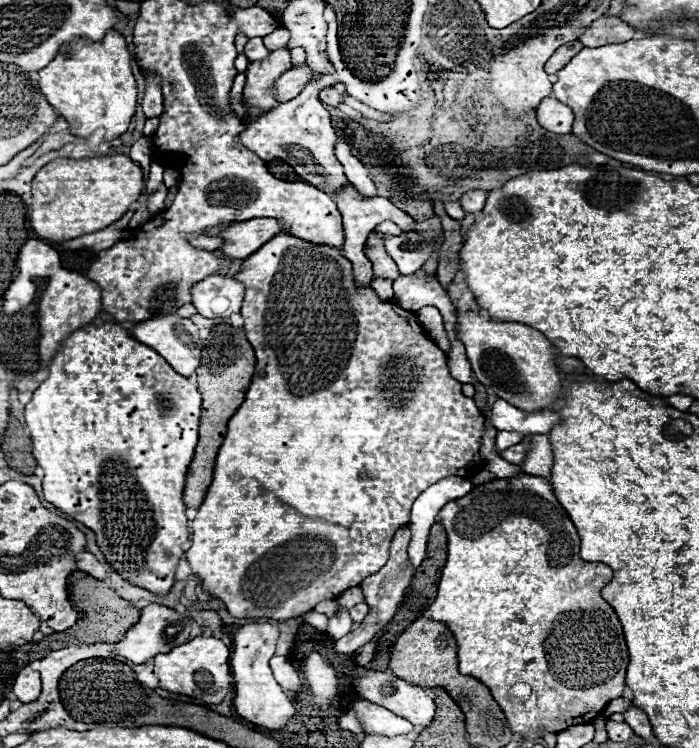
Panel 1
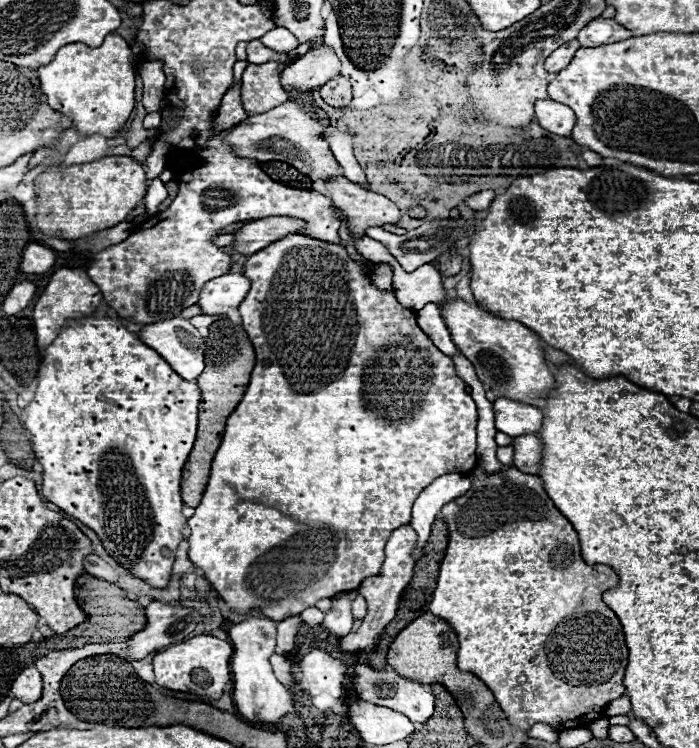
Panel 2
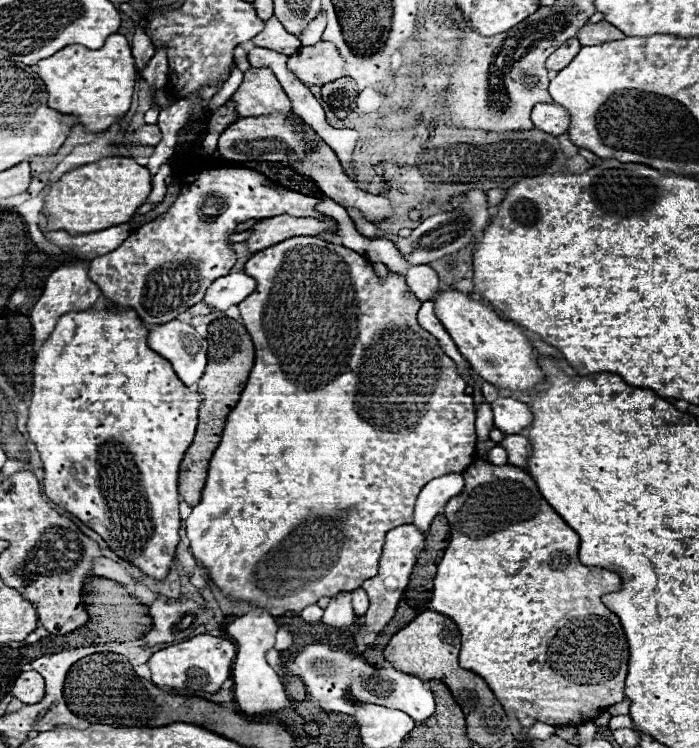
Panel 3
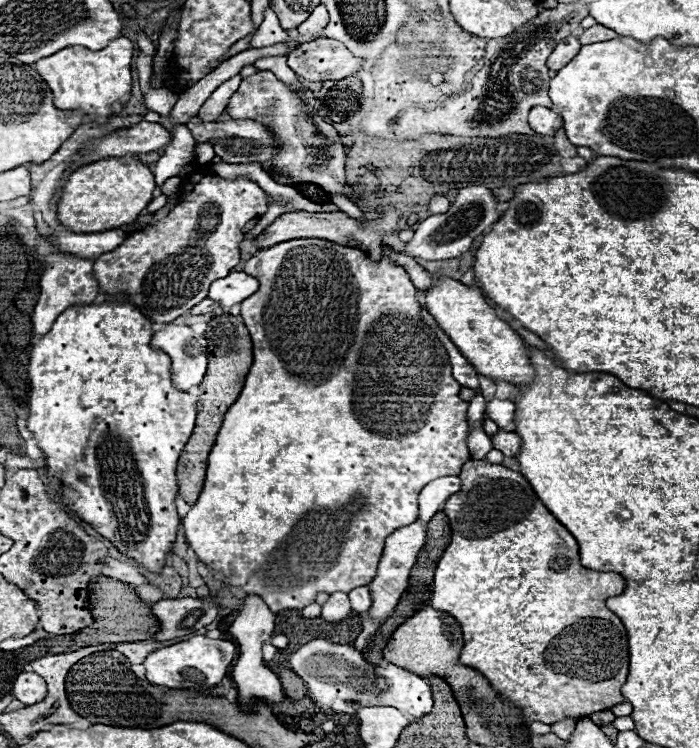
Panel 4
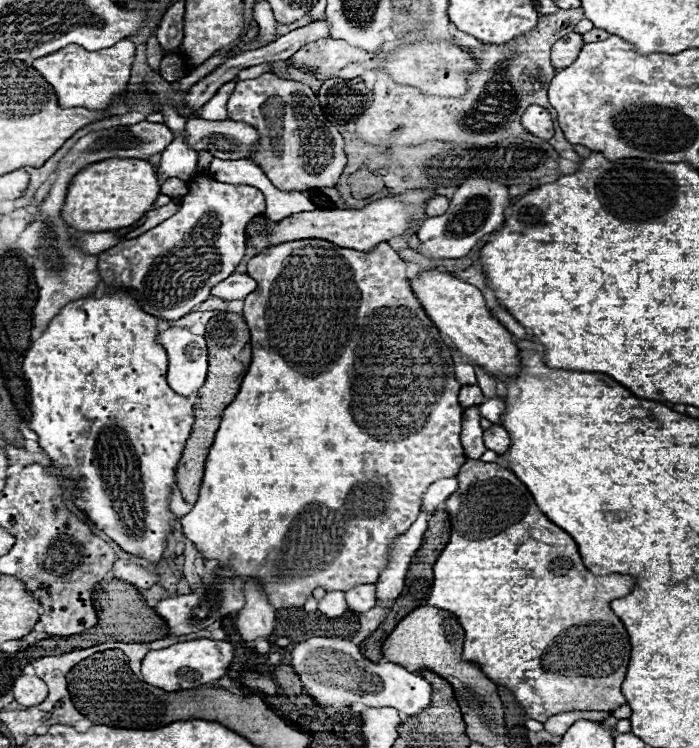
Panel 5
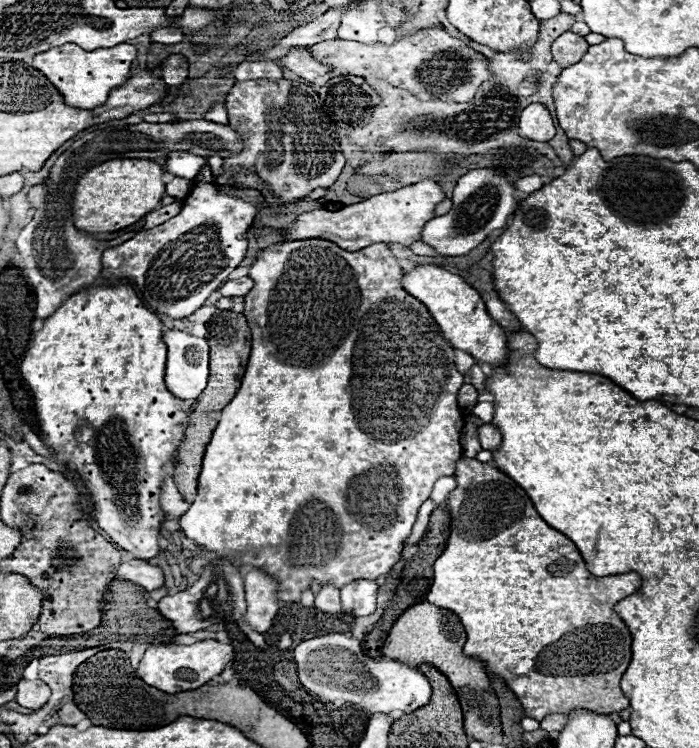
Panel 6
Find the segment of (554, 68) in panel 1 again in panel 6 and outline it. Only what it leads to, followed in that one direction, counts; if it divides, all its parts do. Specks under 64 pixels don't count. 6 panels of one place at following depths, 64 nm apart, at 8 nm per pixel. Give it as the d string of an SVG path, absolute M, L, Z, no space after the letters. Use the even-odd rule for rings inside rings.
M574 32L562 34L562 36L552 44L554 62L556 62L560 68L566 68L566 66L572 66L574 62L578 62L586 50L588 50L588 42L586 42L582 36L574 34Z

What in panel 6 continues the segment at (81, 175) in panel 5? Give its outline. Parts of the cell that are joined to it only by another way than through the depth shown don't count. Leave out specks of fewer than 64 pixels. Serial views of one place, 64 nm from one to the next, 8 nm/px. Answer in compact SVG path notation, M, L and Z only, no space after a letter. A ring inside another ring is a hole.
M122 158L106 160L88 170L76 184L72 198L72 220L78 230L88 234L116 232L138 222L148 212L156 210L164 198L164 170L152 160Z

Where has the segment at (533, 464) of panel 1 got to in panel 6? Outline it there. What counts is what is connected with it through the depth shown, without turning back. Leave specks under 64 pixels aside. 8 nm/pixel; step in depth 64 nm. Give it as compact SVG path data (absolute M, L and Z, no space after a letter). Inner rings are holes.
M484 424L478 428L478 440L484 450L498 450L502 444L502 434L498 432L496 426Z

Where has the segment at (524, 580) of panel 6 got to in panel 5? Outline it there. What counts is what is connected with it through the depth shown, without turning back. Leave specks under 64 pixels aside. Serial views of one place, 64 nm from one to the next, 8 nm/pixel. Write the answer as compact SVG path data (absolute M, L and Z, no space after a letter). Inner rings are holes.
M466 460L456 478L460 482L460 488L446 500L446 510L448 510L450 522L452 522L452 536L450 536L448 546L440 554L438 562L434 564L434 582L432 582L428 604L442 608L442 610L448 610L460 620L460 624L466 632L462 660L474 662L494 684L504 686L516 698L516 702L526 710L528 718L538 718L538 722L546 722L550 716L560 714L560 712L586 712L586 710L612 712L618 706L626 704L626 698L620 692L620 684L624 682L628 662L630 662L630 642L628 642L628 634L626 634L624 624L610 610L610 602L630 594L630 590L634 586L634 578L624 576L624 574L596 576L590 570L586 570L582 560L580 560L576 542L570 538L570 534L566 534L560 526L554 526L542 514L542 510L538 510L532 494L516 478L516 474L502 468L500 464L488 464L482 460Z

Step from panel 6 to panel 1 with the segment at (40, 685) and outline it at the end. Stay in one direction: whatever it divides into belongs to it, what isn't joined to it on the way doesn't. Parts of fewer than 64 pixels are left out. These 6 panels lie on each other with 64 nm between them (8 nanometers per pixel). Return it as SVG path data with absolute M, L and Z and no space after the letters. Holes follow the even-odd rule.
M26 666L16 676L12 692L20 702L34 702L34 698L38 698L40 694L40 674L32 666Z

